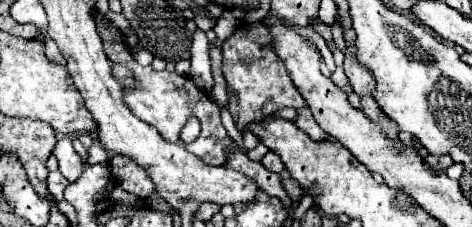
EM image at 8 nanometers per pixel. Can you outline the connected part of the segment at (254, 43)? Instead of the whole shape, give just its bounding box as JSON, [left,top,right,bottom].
[222,22,306,132]

